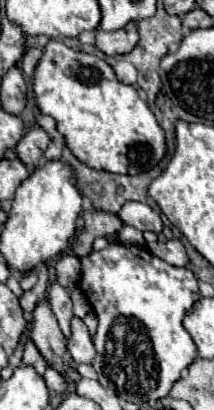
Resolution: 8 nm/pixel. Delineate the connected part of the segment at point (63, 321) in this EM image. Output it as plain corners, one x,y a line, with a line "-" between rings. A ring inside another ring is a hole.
51,282
49,290
47,290
47,296
49,296
49,306
65,334
65,338
71,334
69,332
69,322
73,318
73,304
71,304
71,298
69,298
69,292
59,284
59,282

